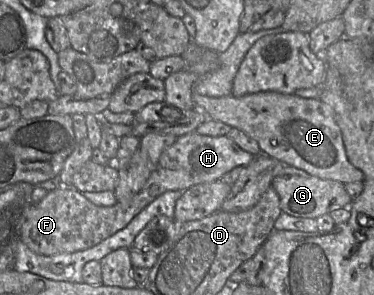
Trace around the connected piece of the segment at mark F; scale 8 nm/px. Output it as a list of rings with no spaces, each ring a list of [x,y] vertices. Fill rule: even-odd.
[[[156,166],[143,188],[129,200],[112,206],[98,206],[72,186],[58,185],[36,204],[30,204],[23,214],[20,240],[37,254],[50,256],[89,249],[126,227],[148,204],[167,191],[185,191],[194,185],[190,174]]]

